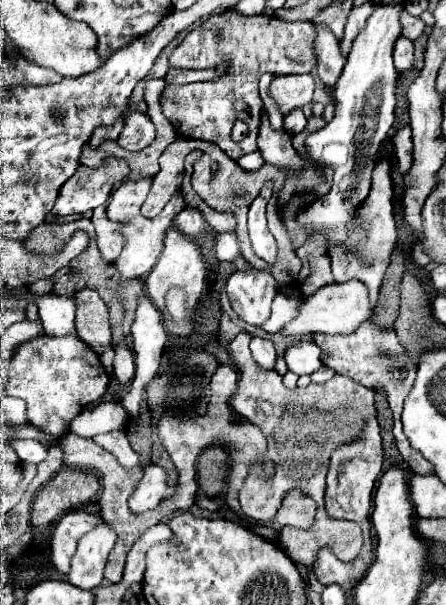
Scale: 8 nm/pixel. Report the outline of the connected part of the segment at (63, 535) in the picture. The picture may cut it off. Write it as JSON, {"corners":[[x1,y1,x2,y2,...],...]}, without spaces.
{"corners":[[74,511,74,513,66,513,54,527,52,533,52,553,50,559,54,563,54,567,60,573,68,573,70,569,70,557,76,551,76,543,78,539,88,533,92,527,96,527,100,523,100,515,90,515,84,511]]}

